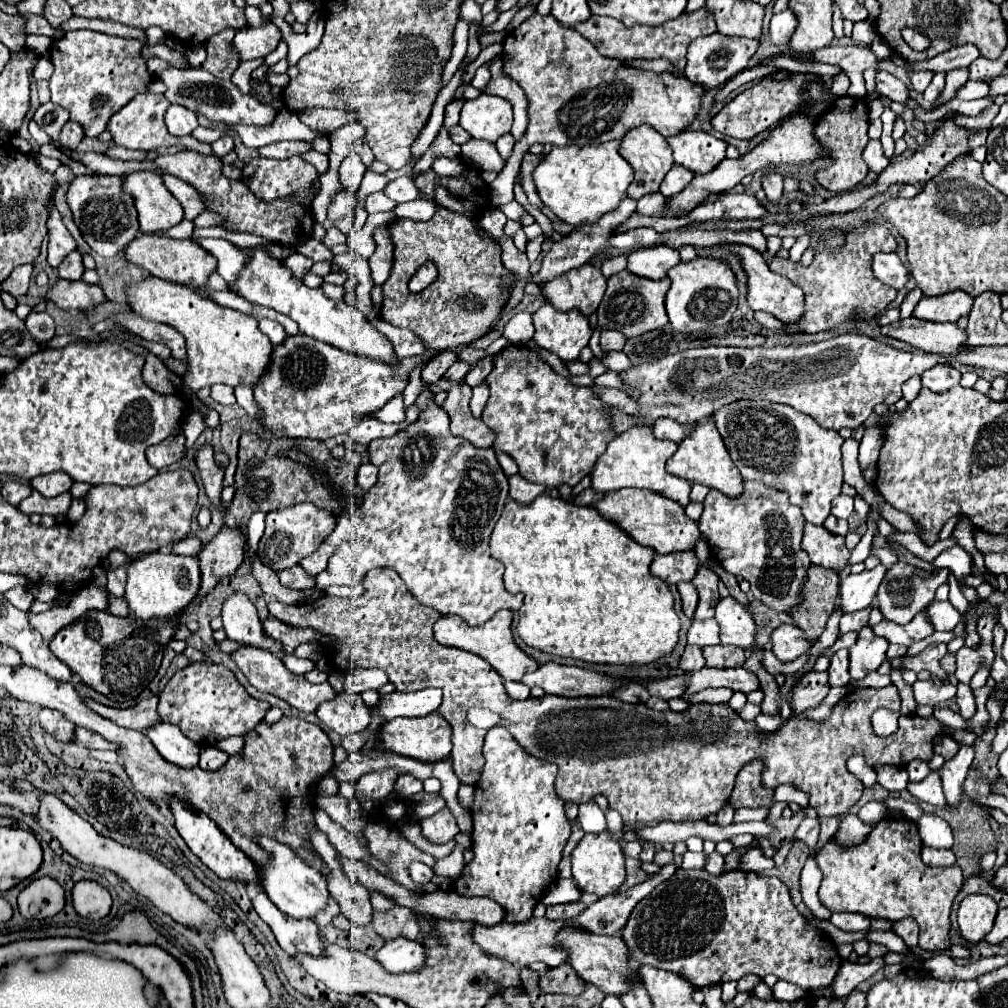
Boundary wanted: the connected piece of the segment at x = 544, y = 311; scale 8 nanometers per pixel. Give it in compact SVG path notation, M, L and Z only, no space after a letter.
M543 305L533 313L533 325L535 343L563 361L575 361L591 339L589 321L577 309L561 313L551 305Z

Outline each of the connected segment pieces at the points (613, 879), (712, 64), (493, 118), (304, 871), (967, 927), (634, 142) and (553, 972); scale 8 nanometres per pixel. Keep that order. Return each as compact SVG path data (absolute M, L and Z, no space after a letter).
M607 831L585 833L583 839L571 851L571 867L573 867L573 881L585 893L597 893L597 895L615 893L619 885L625 881L625 855Z
M713 33L707 37L699 37L689 45L687 51L687 67L685 67L685 77L693 83L705 85L705 89L711 89L719 83L725 83L739 71L747 69L749 59L757 51L759 41L757 39L747 39L747 37L729 37L721 33Z
M481 93L461 109L461 127L473 139L485 139L495 143L501 135L511 131L513 105L497 95Z
M257 837L257 841L273 855L273 859L265 867L261 867L261 887L269 895L269 899L293 919L315 919L319 913L323 913L329 903L329 889L321 873L303 863L303 859L299 859L291 847L285 847L269 837Z
M981 893L967 895L959 903L959 911L957 911L961 935L971 943L981 941L991 931L997 909L999 909L997 903L989 895L981 895Z
M649 125L629 131L629 135L621 141L619 153L635 171L635 179L627 189L631 199L641 199L647 193L659 191L667 171L673 165L669 143Z
M569 965L551 967L541 979L541 991L543 993L581 993L583 991L583 979L577 977L577 973Z

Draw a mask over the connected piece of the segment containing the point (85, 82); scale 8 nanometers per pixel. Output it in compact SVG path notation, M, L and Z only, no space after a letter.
M77 29L65 33L51 45L51 61L55 73L49 79L51 101L69 111L71 119L81 123L87 137L97 137L113 113L129 103L137 93L145 93L151 81L147 65L141 57L143 43L139 39L111 37L105 33Z

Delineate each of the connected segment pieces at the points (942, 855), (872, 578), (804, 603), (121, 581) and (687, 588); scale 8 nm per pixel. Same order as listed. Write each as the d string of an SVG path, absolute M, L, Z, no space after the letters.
M923 847L921 851L923 855L923 863L929 867L949 867L955 863L955 855L953 851L943 851L943 849L929 849Z
M877 565L871 571L863 571L859 575L849 575L841 581L841 603L839 607L845 613L865 609L873 603L875 591L879 589L883 577L887 573L885 565Z
M811 565L807 579L801 587L801 603L789 611L793 625L799 627L811 643L817 643L819 635L825 631L827 619L833 613L839 597L839 577L837 571L829 571L821 565Z
M125 567L109 569L107 579L109 579L107 589L109 589L115 597L123 597L123 593L125 593L125 579L127 579L127 577L125 577Z
M679 583L677 585L679 593L681 593L681 601L683 601L683 613L691 619L693 611L697 607L697 589L691 583Z

